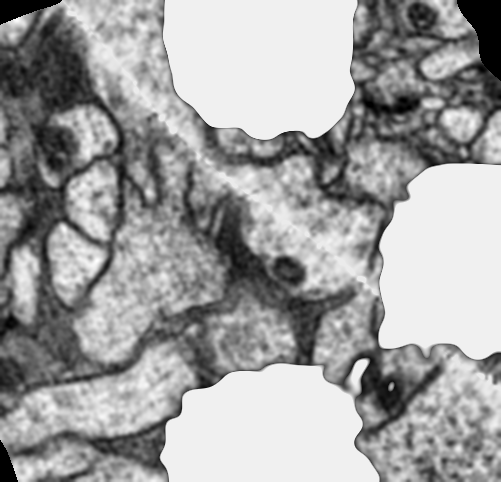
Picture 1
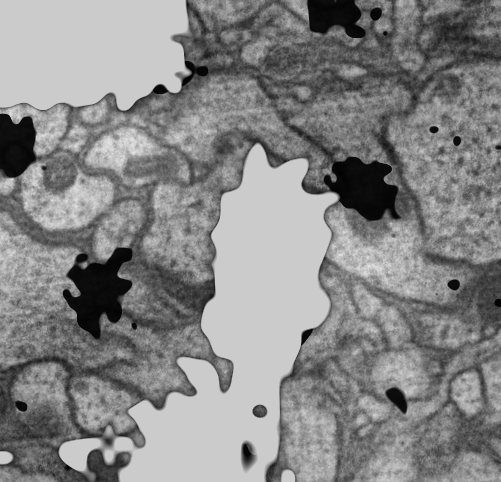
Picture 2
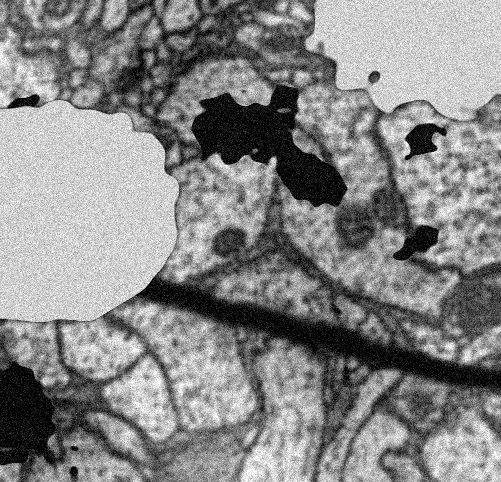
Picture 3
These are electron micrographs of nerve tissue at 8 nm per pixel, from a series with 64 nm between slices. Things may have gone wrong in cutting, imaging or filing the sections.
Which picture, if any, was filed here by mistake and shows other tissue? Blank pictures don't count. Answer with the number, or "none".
none

